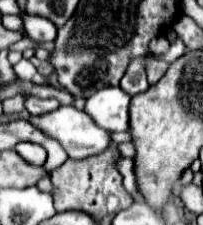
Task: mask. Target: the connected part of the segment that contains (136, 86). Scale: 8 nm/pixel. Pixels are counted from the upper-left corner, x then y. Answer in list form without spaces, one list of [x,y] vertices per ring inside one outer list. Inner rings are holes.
[[[145,56],[131,60],[125,76],[121,78],[121,84],[119,84],[119,86],[121,86],[123,92],[127,92],[129,96],[135,96],[135,94],[145,92],[145,90],[149,88],[149,84],[147,84],[147,72],[145,72],[145,62],[147,62]]]

